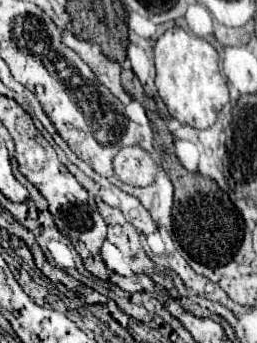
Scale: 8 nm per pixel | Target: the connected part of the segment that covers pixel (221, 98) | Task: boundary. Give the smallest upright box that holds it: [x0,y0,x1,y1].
[154,26,228,128]

